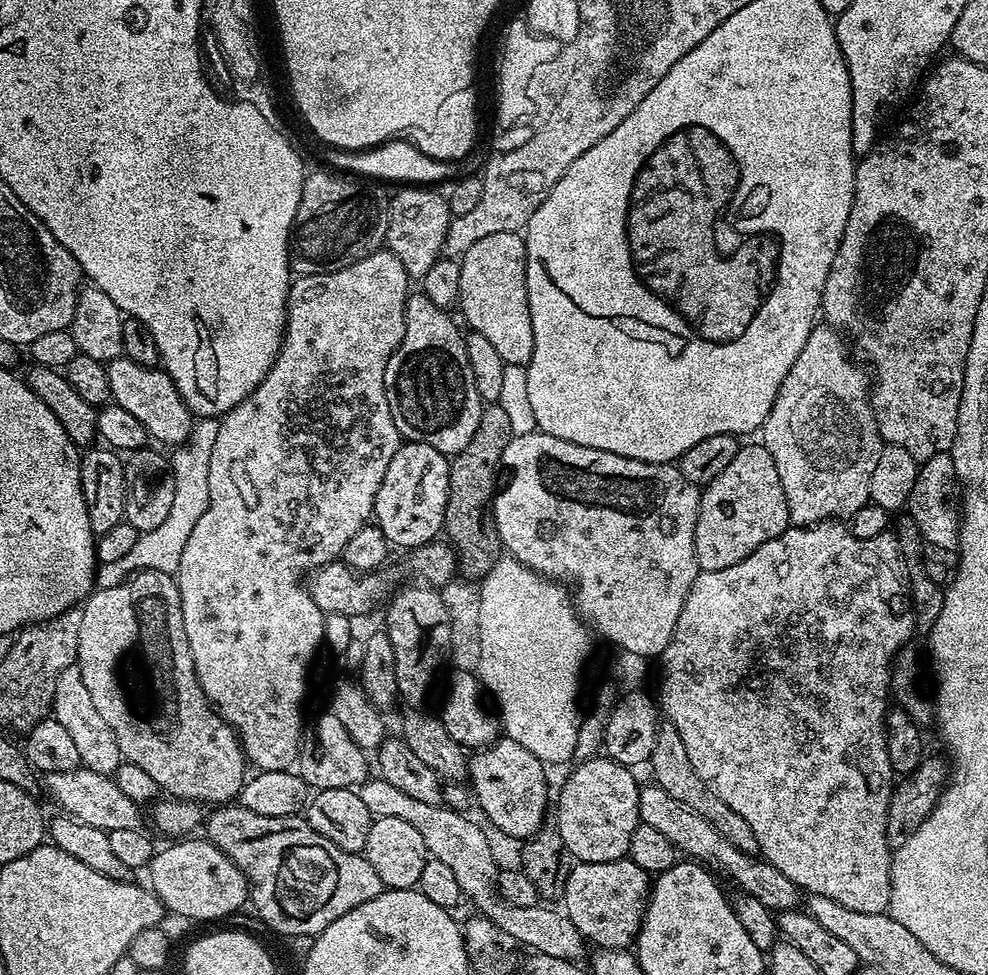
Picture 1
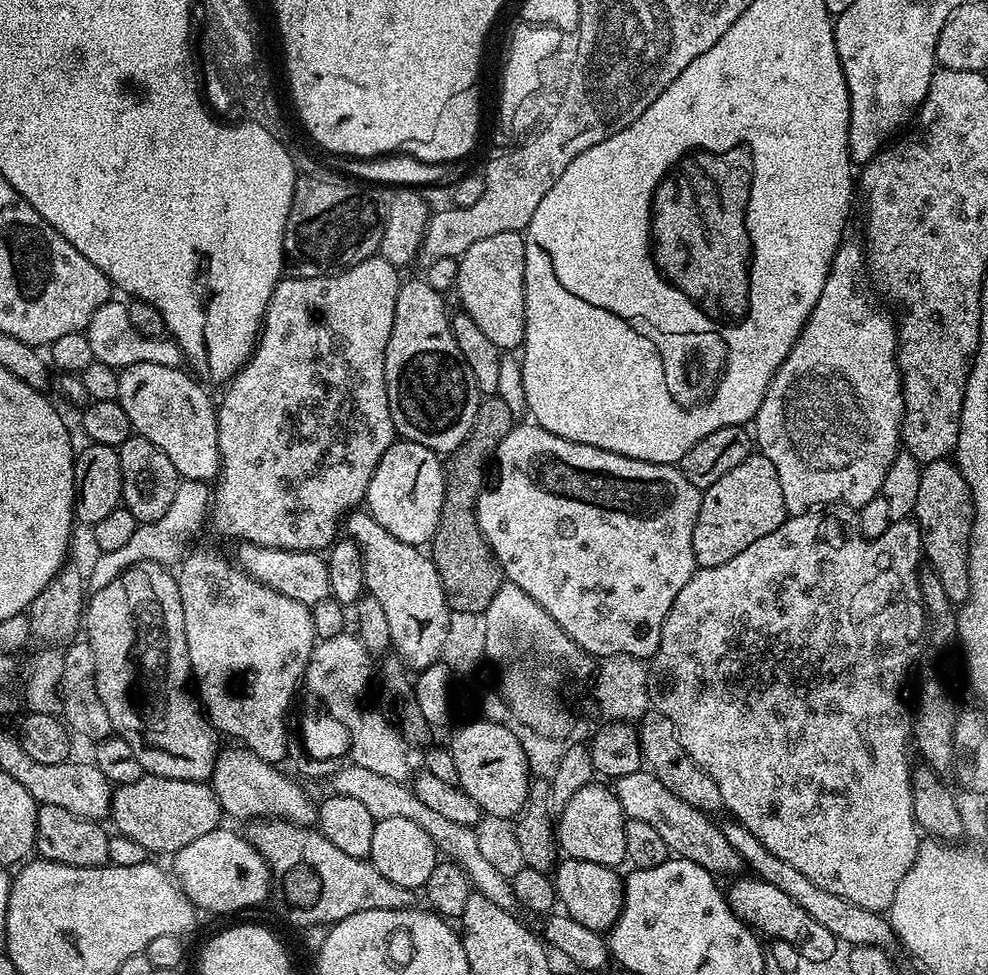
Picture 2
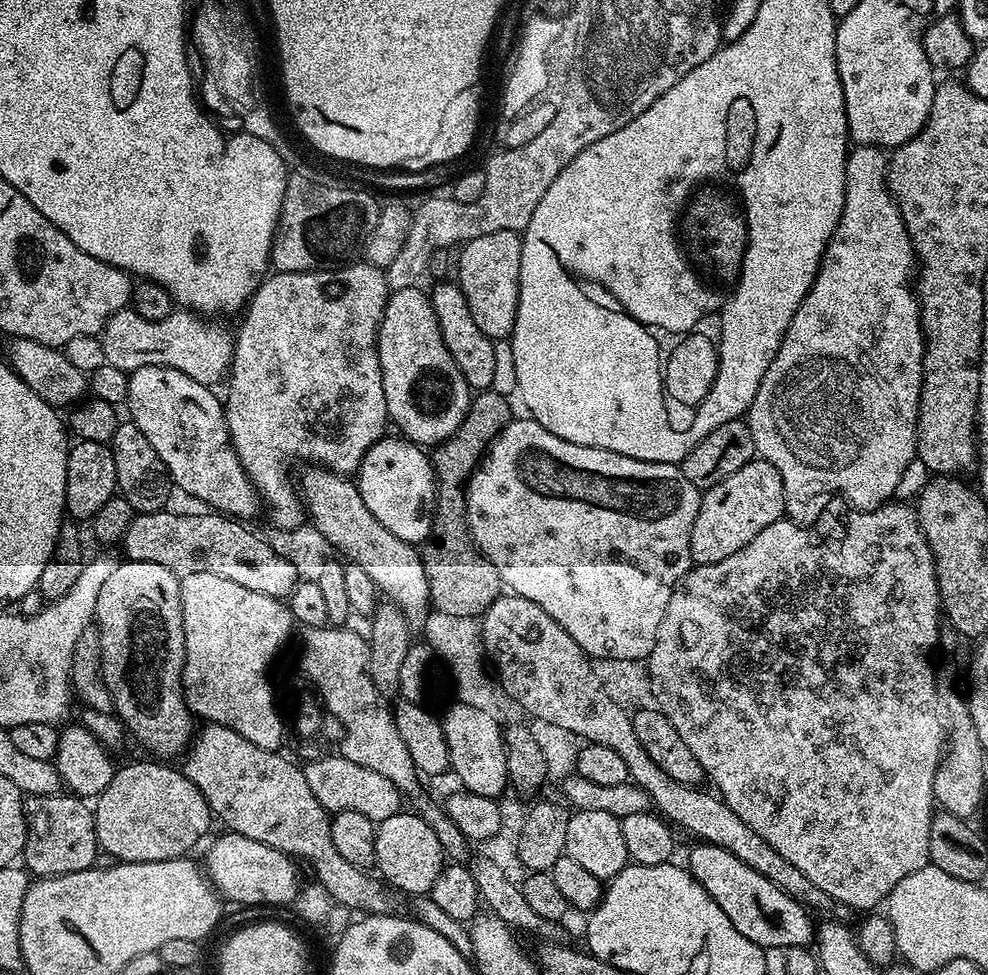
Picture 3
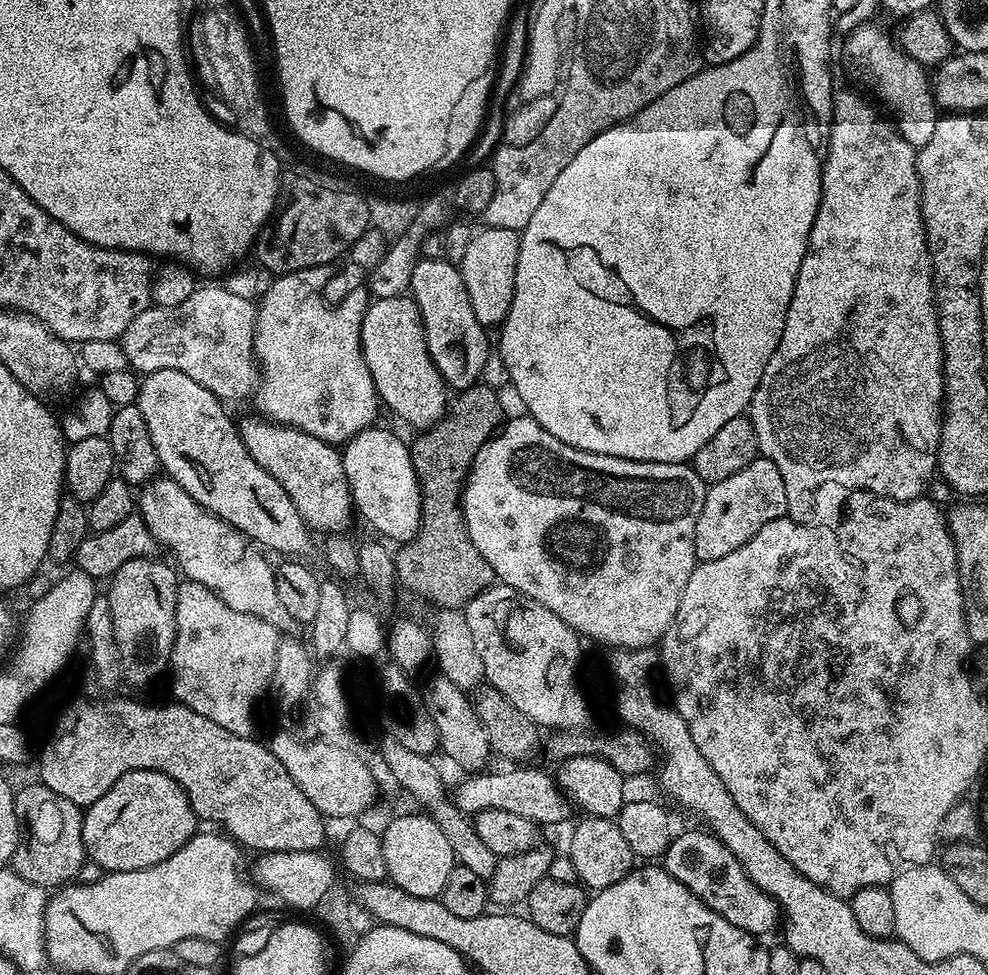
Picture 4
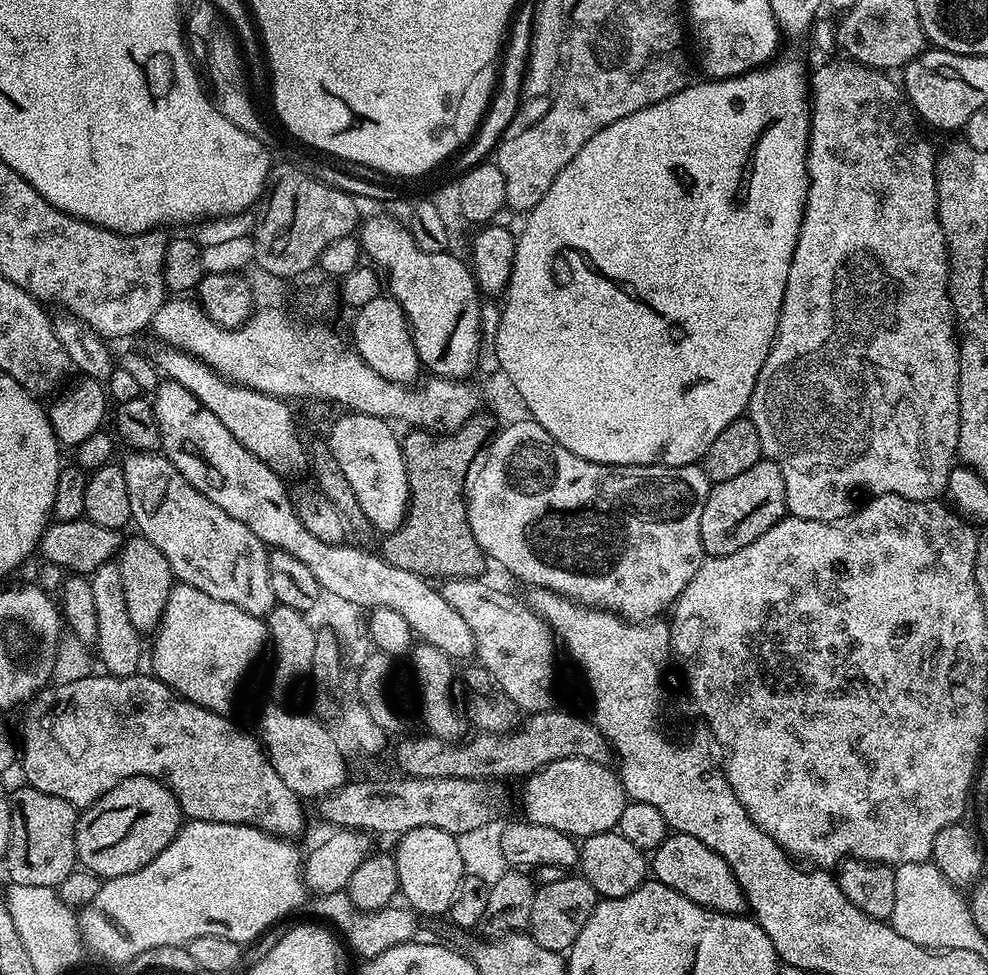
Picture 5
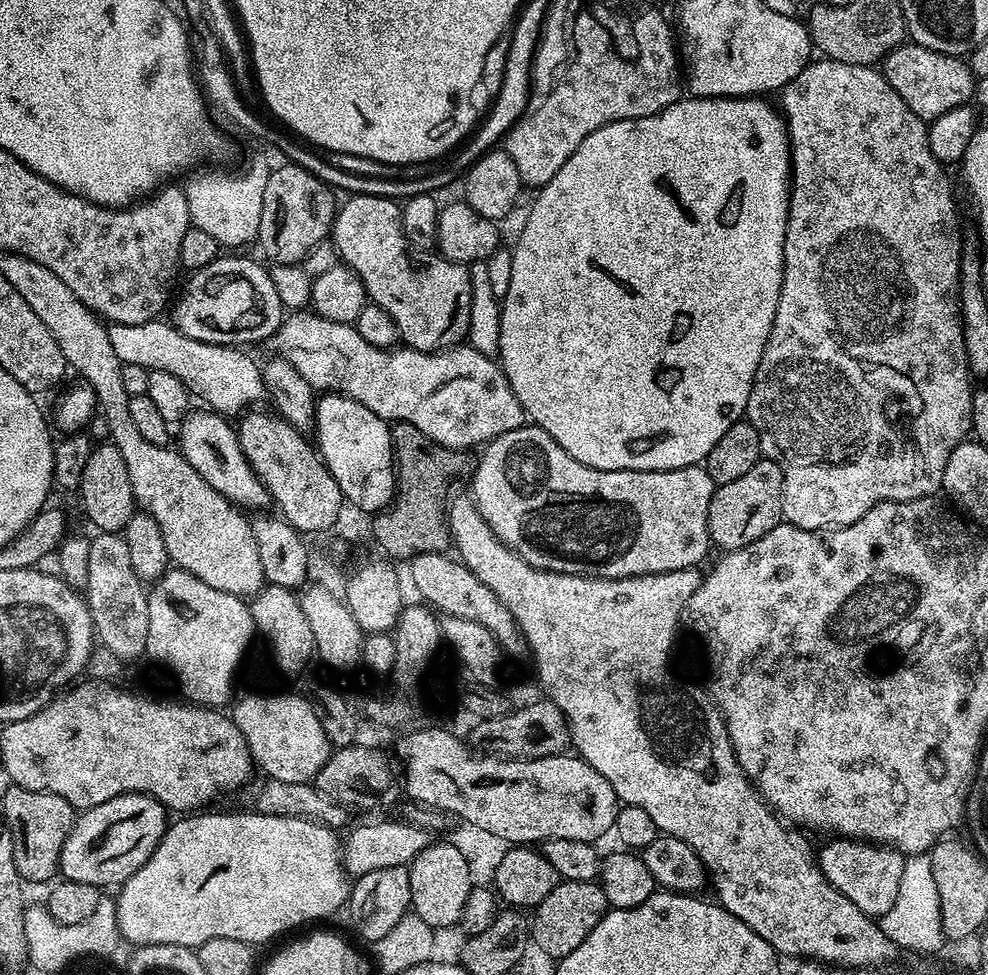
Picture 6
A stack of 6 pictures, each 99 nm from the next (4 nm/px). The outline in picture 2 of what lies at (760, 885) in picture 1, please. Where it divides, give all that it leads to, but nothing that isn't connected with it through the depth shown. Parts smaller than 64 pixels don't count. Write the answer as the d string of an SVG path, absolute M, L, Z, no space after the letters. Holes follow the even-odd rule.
M641 770L615 777L614 791L625 817L648 823L665 840L669 853L682 860L698 862L698 866L720 878L742 868L738 850L726 842L723 827L719 823L715 824L712 821L715 819L709 813L700 812L694 806L682 802L682 798L670 794L670 790L666 790L666 786L662 786L662 782L658 782L652 772Z

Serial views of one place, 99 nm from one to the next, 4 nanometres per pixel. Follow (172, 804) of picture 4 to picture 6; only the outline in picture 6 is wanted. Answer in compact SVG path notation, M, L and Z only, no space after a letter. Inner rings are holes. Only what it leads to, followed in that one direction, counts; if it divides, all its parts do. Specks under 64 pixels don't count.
M128 793L85 809L72 823L59 856L59 873L65 880L99 888L119 887L150 858L168 825L167 809L152 796Z

